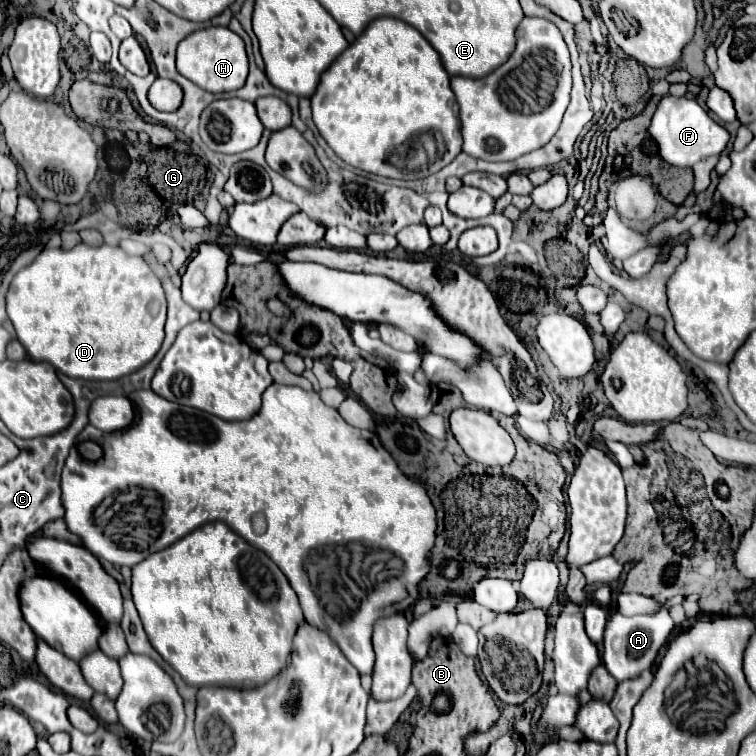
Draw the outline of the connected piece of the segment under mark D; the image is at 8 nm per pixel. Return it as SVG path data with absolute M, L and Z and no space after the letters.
M79 243L69 251L43 249L25 271L19 271L7 293L7 315L33 361L51 363L57 371L75 379L117 381L145 367L159 351L165 337L167 300L161 281L141 257L131 257L111 245L89 247Z

